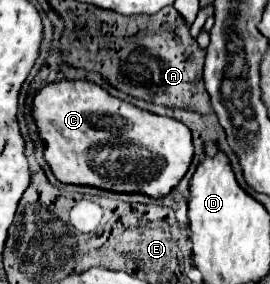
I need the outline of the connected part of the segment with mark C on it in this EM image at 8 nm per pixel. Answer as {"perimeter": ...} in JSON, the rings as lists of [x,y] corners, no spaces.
{"perimeter":[[[62,80],[44,86],[34,96],[32,114],[36,118],[40,136],[46,142],[44,158],[54,176],[64,184],[88,184],[114,192],[144,192],[152,198],[162,198],[182,180],[194,156],[190,130],[182,122],[114,98],[110,92],[90,80]]]}

